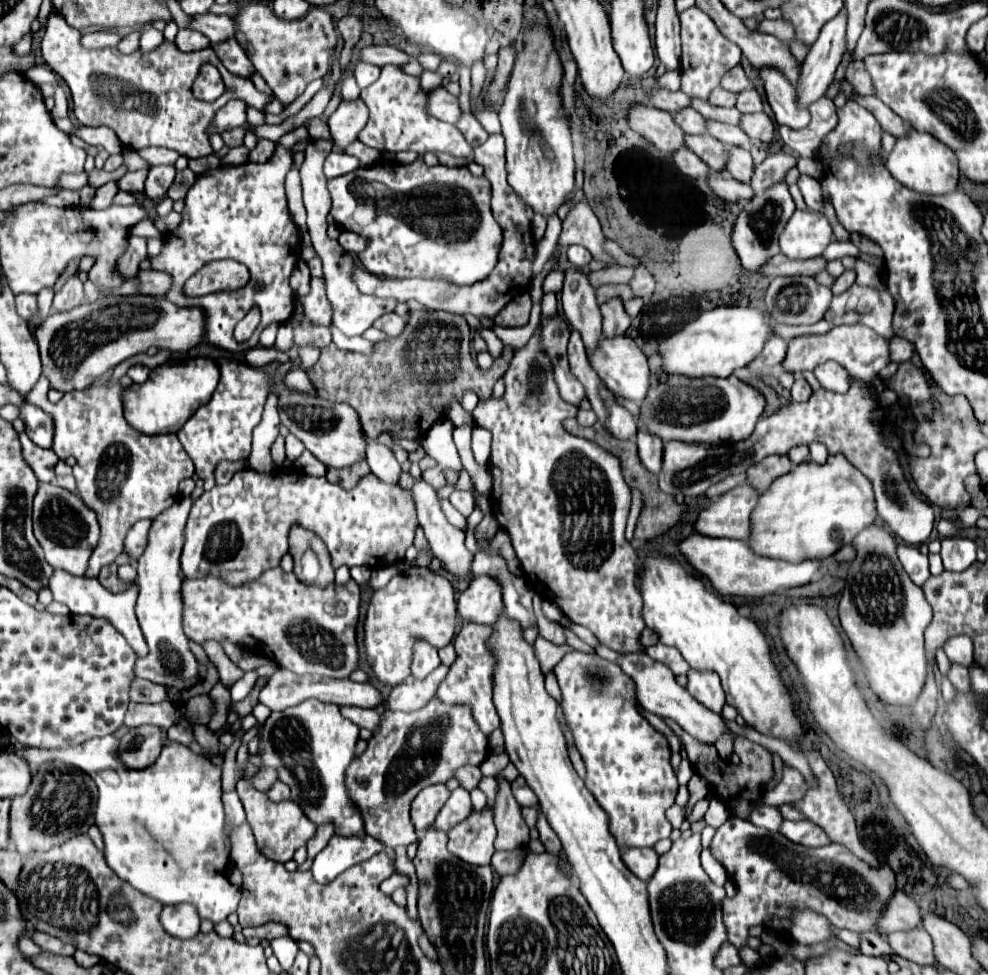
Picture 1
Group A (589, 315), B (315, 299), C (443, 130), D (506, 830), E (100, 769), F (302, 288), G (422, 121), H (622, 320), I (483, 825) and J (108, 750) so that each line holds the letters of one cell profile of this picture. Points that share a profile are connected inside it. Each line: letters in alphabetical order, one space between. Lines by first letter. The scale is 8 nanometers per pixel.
A
B
C G
D
E J
F
H
I

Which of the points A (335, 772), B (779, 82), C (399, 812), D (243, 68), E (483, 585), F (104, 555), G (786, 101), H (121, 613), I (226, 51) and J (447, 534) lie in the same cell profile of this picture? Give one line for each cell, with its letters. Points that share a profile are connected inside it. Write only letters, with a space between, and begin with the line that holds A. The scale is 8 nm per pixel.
A
B G
C
D I
E
F
H
J

